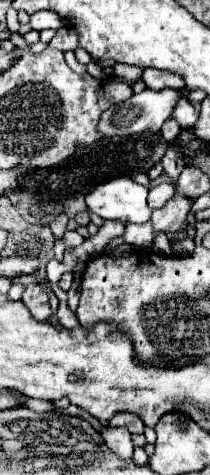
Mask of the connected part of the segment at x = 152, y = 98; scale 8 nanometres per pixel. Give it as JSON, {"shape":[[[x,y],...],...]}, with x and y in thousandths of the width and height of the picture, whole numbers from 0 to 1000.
{"shape":[[[686,187],[676,196],[638,196],[619,208],[581,213],[581,217],[543,217],[533,225],[514,225],[467,255],[467,280],[486,288],[619,288],[619,284],[667,284],[686,276],[762,276],[762,267],[781,263],[781,255],[810,246],[838,213],[848,213],[848,192],[829,187],[771,187],[771,192],[724,192],[724,187]]]}

